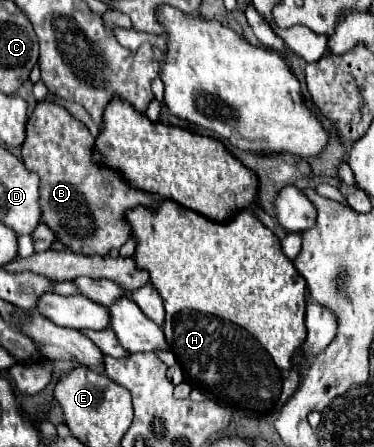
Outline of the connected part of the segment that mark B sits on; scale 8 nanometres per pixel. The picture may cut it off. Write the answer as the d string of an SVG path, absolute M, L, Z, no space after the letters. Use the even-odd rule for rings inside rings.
M45 100L37 104L29 116L21 158L25 168L41 178L43 222L57 232L59 242L85 256L107 256L111 248L123 246L131 234L125 218L127 210L145 206L155 212L157 198L145 190L129 186L119 172L95 162L91 158L93 148L95 138L87 126L71 116L61 104Z

